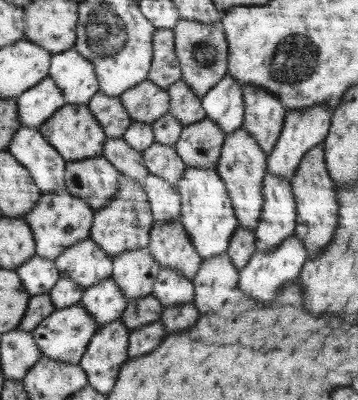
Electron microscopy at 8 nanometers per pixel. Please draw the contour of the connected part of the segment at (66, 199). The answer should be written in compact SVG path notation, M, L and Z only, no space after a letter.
M66 189L58 193L43 194L31 213L22 219L27 222L33 231L34 241L37 243L37 254L45 259L58 259L67 248L75 246L90 237L93 227L94 211L81 199L69 194Z

